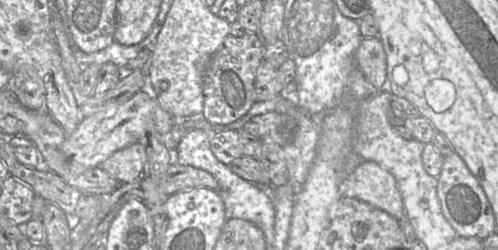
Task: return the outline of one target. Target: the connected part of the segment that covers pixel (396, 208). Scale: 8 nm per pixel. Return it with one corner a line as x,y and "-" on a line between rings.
363,160
340,183
341,196
356,198
379,208
397,220
405,209
394,176
374,161

